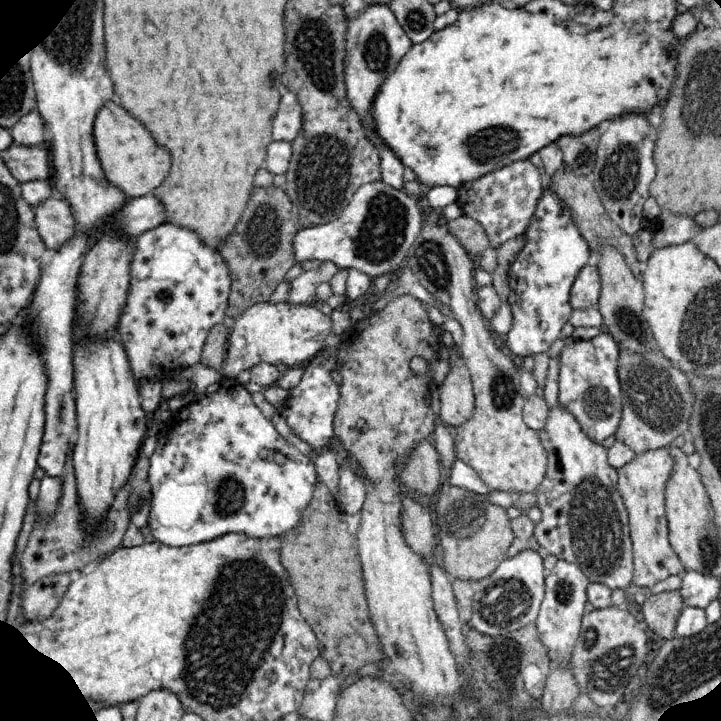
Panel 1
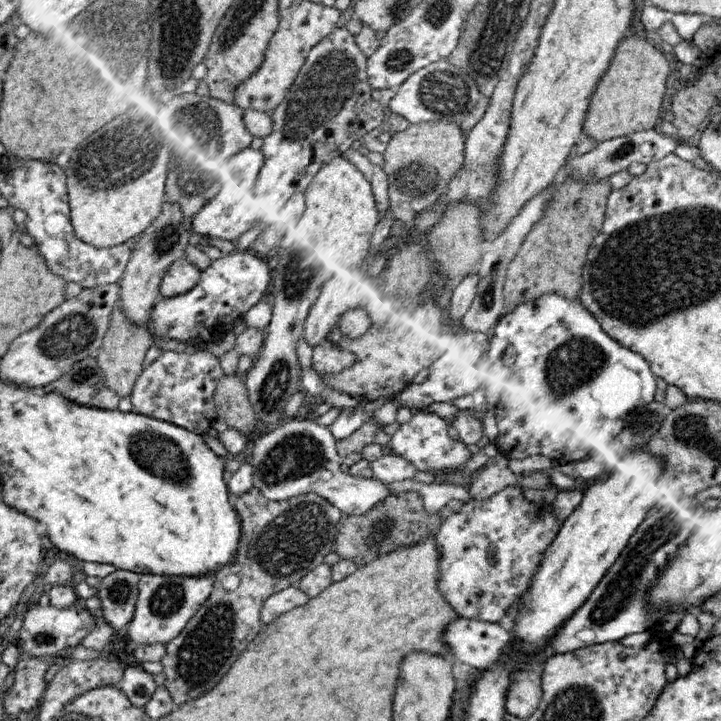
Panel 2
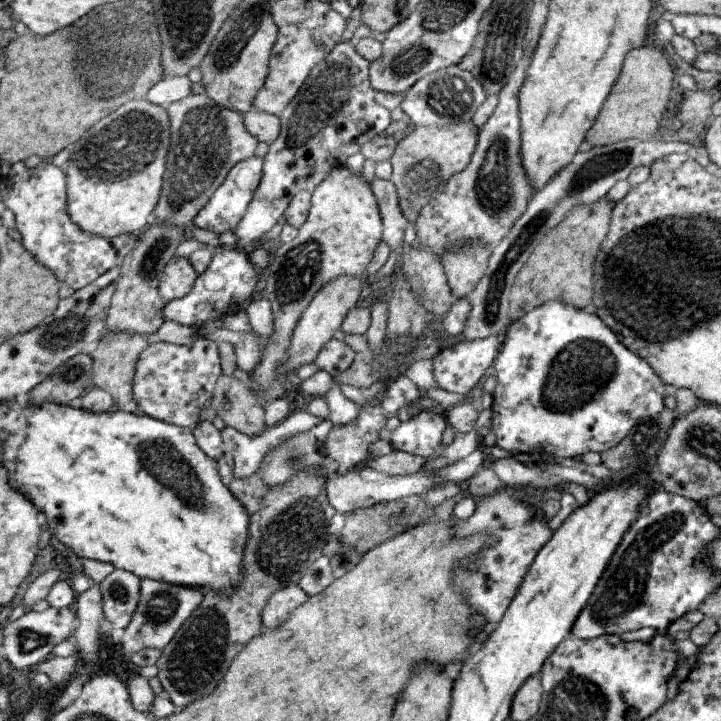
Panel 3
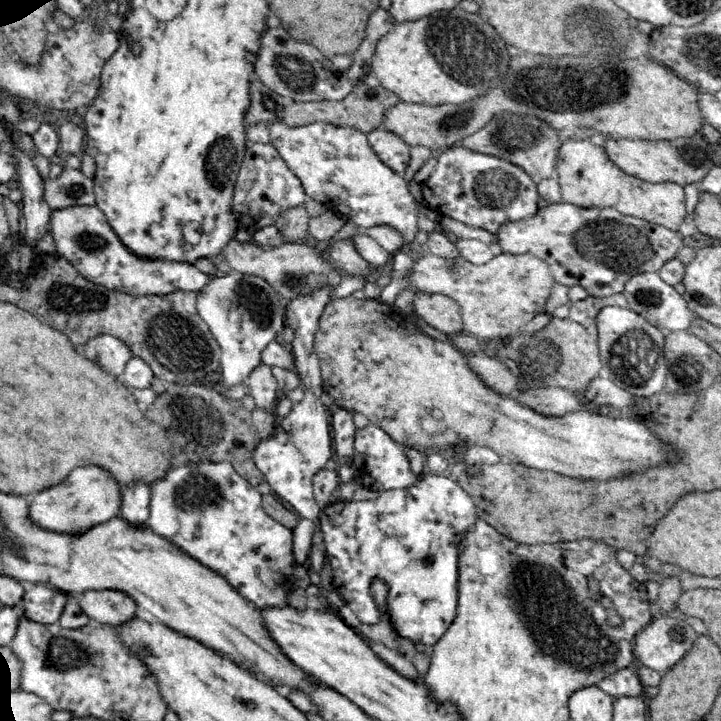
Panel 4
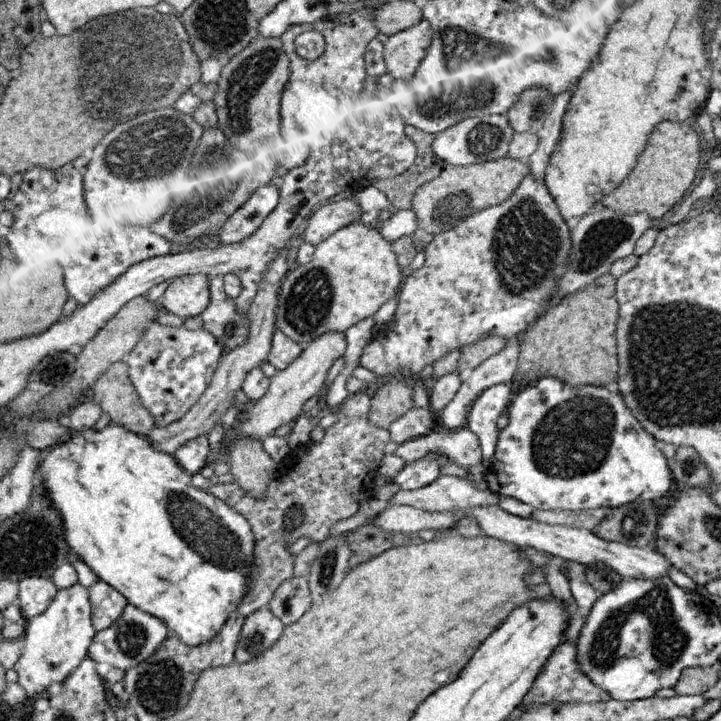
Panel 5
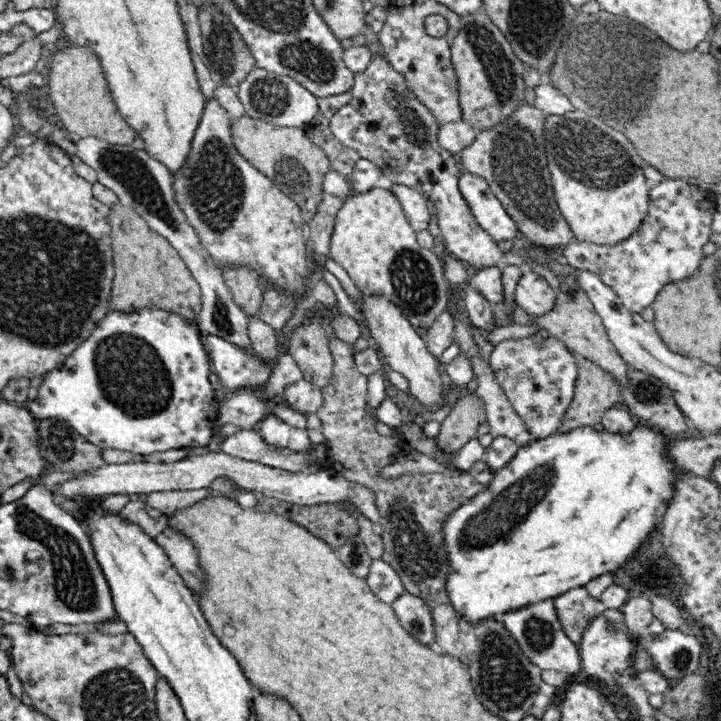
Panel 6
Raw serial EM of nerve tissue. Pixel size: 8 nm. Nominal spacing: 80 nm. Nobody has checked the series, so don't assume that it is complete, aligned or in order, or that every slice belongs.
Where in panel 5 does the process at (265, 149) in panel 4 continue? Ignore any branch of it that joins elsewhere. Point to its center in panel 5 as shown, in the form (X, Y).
(171, 368)

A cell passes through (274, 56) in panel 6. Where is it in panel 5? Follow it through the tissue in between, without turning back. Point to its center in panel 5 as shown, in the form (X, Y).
(489, 47)

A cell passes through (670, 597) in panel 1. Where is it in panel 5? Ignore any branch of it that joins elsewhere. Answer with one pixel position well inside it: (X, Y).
(402, 14)

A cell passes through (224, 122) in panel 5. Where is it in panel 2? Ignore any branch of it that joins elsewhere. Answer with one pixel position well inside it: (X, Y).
(238, 52)

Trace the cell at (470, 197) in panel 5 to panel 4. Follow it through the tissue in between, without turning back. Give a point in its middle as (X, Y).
(563, 356)

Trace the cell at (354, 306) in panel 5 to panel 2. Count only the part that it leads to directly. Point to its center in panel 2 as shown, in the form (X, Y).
(342, 216)

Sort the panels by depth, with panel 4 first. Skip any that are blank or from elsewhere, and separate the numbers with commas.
4, 1, 2, 3, 6, 5

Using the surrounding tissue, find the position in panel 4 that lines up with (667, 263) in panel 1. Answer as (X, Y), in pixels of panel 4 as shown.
(398, 69)

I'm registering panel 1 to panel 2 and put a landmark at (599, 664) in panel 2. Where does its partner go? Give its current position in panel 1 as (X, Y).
(10, 293)

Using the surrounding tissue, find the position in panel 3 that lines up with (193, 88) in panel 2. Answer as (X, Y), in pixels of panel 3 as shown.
(197, 91)

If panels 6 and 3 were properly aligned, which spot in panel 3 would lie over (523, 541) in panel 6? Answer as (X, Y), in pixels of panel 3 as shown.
(181, 530)

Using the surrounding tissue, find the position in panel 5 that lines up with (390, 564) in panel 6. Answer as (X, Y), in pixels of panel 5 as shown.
(288, 582)

